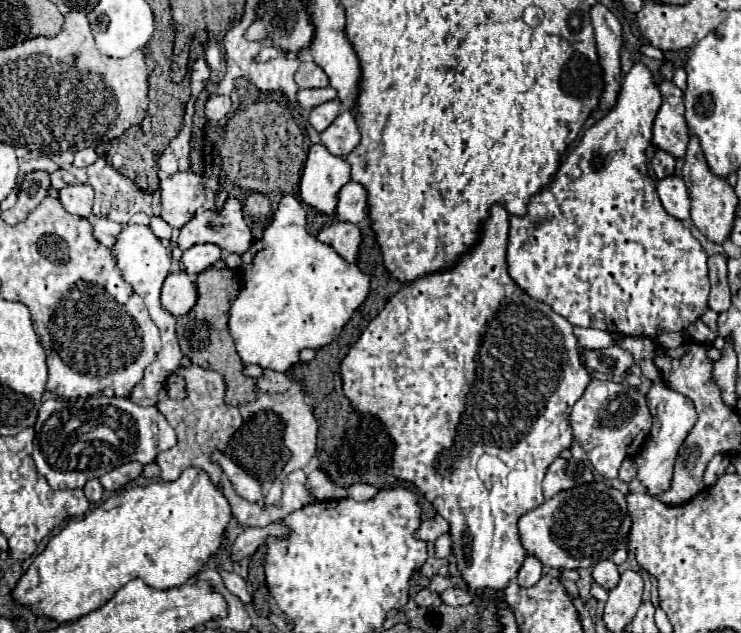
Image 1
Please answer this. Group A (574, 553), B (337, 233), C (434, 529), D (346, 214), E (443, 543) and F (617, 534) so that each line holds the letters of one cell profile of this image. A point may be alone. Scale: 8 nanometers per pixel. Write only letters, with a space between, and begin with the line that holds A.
A F
B
C
D
E

